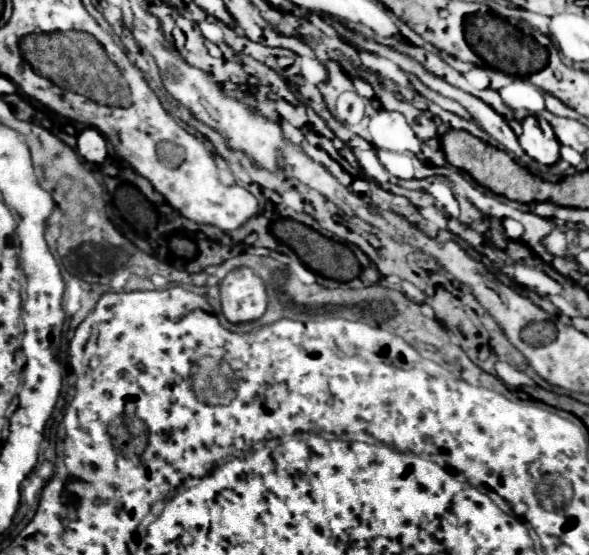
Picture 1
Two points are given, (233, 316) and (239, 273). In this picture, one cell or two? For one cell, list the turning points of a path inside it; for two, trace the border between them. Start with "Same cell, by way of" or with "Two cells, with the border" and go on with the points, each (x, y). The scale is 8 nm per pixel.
Same cell, by way of (234, 295)

